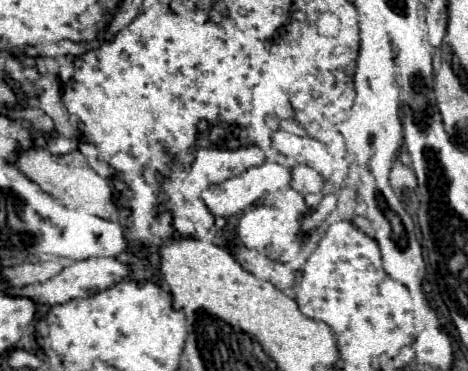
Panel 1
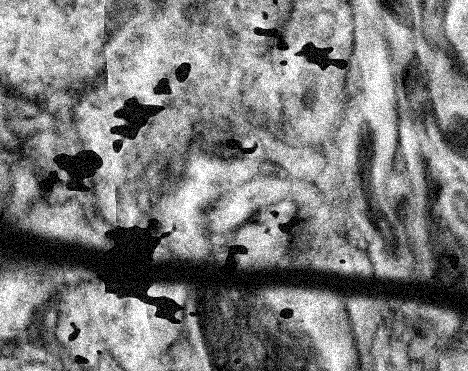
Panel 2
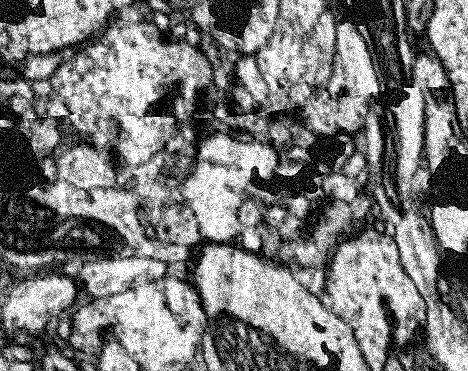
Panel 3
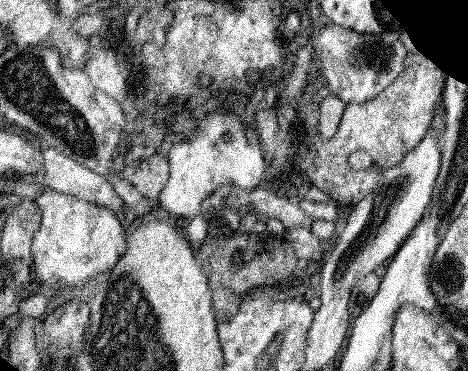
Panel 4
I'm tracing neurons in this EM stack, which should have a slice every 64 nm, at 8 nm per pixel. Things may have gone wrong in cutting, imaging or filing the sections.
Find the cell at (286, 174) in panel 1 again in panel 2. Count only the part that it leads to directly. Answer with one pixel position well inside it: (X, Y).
(230, 213)

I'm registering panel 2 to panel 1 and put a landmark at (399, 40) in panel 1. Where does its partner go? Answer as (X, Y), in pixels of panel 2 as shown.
(394, 37)

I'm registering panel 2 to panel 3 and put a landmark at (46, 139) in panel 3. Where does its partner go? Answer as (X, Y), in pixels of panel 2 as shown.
(23, 189)

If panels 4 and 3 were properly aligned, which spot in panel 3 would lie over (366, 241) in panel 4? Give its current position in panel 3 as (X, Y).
(394, 149)

